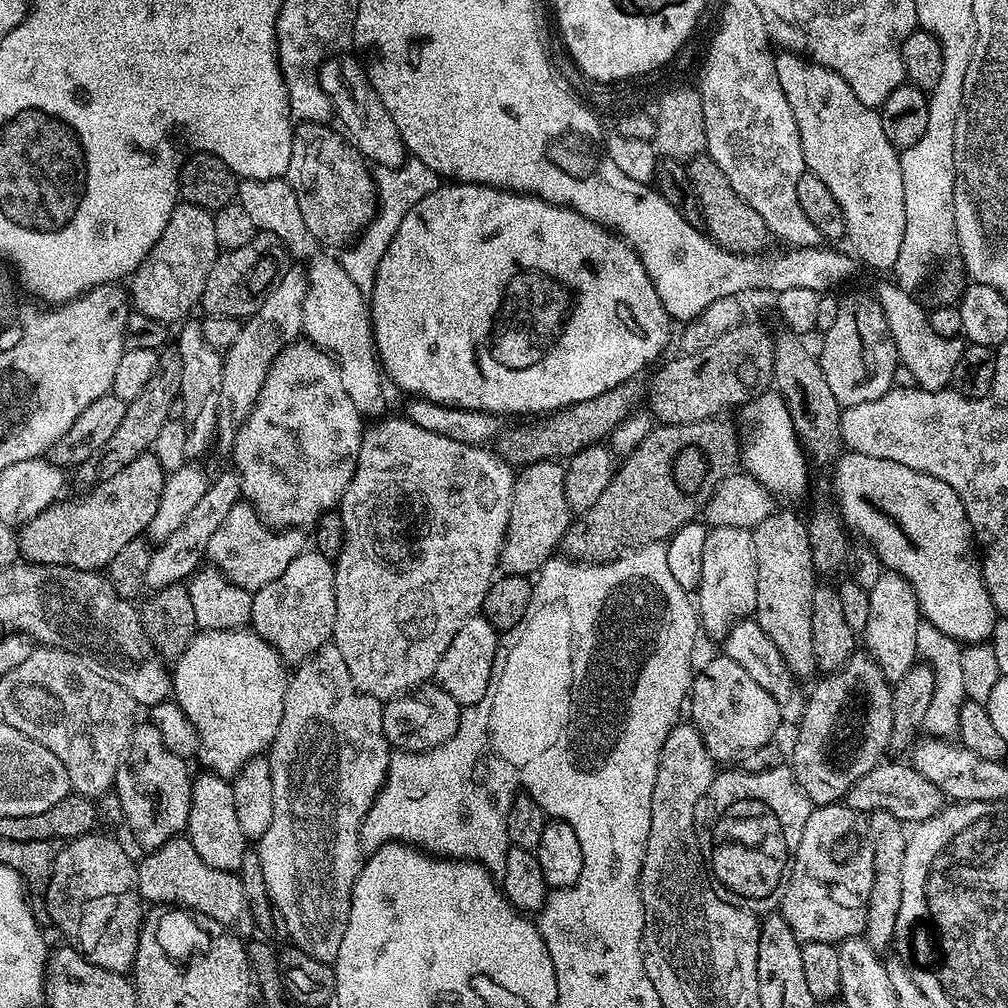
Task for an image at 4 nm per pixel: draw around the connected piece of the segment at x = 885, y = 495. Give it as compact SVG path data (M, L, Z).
M848 452L841 455L835 461L836 469L832 472L832 492L836 495L835 507L840 513L840 518L844 522L844 527L849 533L856 532L861 541L872 545L880 556L880 563L889 572L896 572L902 578L906 578L910 582L910 586L916 595L916 601L920 607L921 617L927 623L938 626L938 630L942 630L942 634L950 634L950 638L960 641L961 645L983 644L991 641L992 632L996 629L996 621L998 613L994 602L990 598L990 594L986 590L986 582L984 581L984 569L982 567L981 557L978 555L978 545L974 539L974 533L970 526L970 518L966 514L966 506L962 502L962 498L958 498L958 494L954 490L954 486L946 486L946 482L942 482L942 478L934 478L925 472L918 470L910 470L910 466L902 466L902 462L890 462L882 458L870 458L866 454L858 454L857 452Z

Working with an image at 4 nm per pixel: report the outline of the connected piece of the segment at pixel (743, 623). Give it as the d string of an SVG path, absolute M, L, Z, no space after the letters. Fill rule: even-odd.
M754 618L739 620L727 636L723 637L722 644L723 655L738 662L738 666L742 666L742 670L746 670L746 674L750 674L750 678L754 678L754 682L758 682L758 686L762 686L762 690L766 690L766 694L770 694L774 702L778 702L781 721L785 725L799 725L804 717L806 692L796 685L799 684L797 677L786 666L786 658L782 658L782 652L778 650L778 646L774 646L774 640L766 634L766 630L762 630L760 623Z

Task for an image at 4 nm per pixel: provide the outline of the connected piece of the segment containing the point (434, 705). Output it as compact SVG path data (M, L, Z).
M435 683L421 684L402 696L384 704L382 714L382 730L384 736L393 749L402 752L425 752L445 744L458 730L462 705L454 702L446 690L442 690Z

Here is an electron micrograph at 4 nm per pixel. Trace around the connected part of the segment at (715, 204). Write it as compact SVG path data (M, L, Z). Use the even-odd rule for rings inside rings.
M706 154L695 156L687 161L686 171L693 192L700 203L700 212L703 216L703 227L707 235L711 236L717 244L728 248L732 252L741 254L760 254L765 251L770 233L766 222L750 207L742 197L730 186L730 178L718 170L718 166Z

